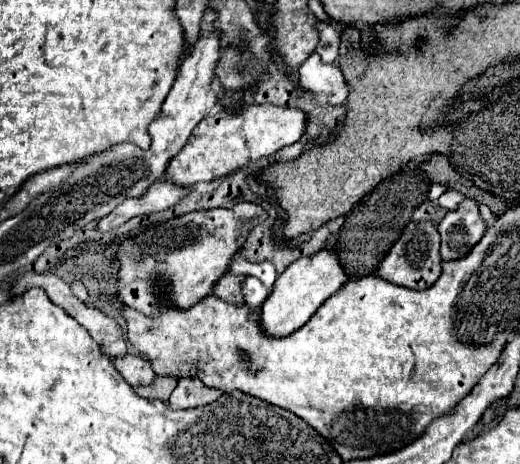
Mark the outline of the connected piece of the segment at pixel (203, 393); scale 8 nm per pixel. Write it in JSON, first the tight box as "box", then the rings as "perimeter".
{"box":[168,379,222,409],"perimeter":[[[180,379],[176,391],[170,395],[168,405],[172,409],[192,409],[216,401],[222,395],[220,389],[208,387],[196,379]]]}

